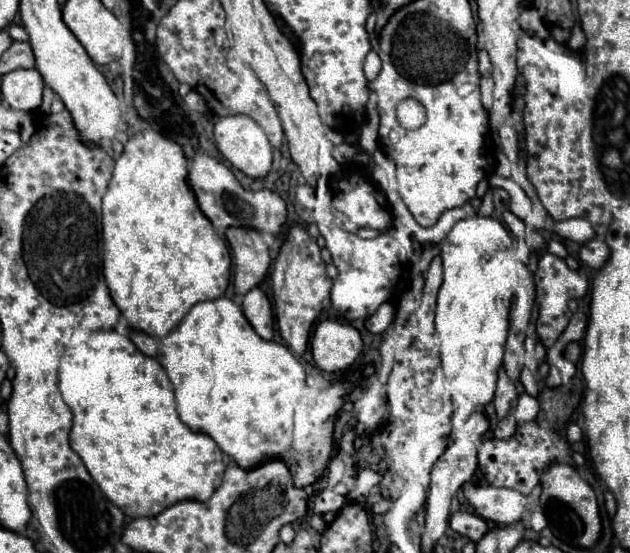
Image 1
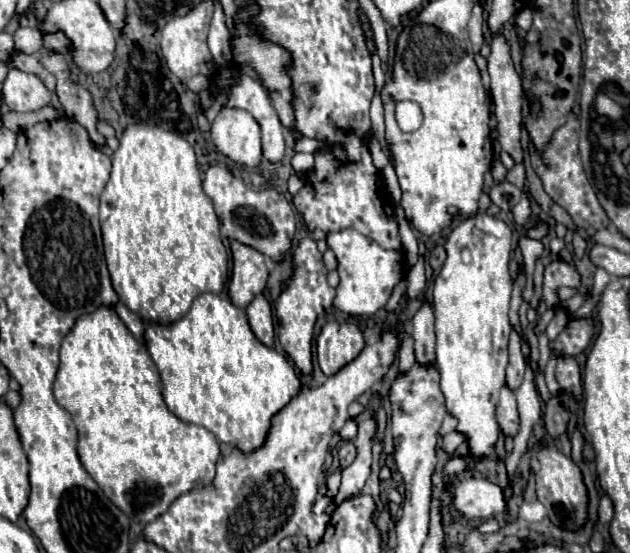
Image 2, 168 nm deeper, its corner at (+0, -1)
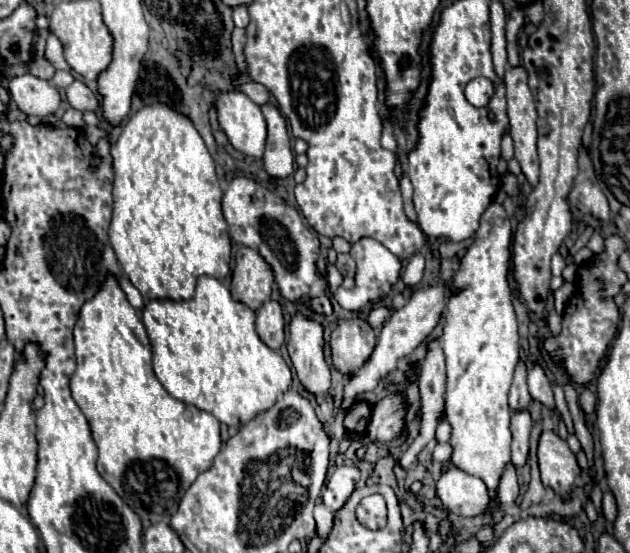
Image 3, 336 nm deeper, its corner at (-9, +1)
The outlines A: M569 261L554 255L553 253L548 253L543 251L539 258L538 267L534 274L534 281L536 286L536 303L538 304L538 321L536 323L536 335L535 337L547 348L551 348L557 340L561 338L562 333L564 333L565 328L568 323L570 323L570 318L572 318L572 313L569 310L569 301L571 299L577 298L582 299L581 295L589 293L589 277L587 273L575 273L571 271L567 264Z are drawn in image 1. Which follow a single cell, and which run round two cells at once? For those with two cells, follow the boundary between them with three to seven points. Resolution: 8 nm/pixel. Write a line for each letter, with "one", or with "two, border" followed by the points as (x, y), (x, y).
A: one

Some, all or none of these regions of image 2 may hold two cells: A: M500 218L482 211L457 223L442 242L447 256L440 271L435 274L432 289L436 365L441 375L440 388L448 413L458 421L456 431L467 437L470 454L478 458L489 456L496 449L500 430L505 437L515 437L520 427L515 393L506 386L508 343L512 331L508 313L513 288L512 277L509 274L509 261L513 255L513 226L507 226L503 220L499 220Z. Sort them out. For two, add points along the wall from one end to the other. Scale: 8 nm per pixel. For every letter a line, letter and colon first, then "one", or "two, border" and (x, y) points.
A: two, border (505, 385), (499, 389), (495, 407), (495, 419), (500, 429)

